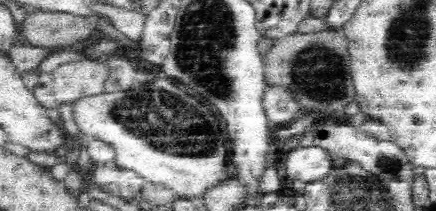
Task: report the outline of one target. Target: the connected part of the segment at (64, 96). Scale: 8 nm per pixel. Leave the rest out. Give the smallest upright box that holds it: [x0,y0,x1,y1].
[33,61,106,109]

